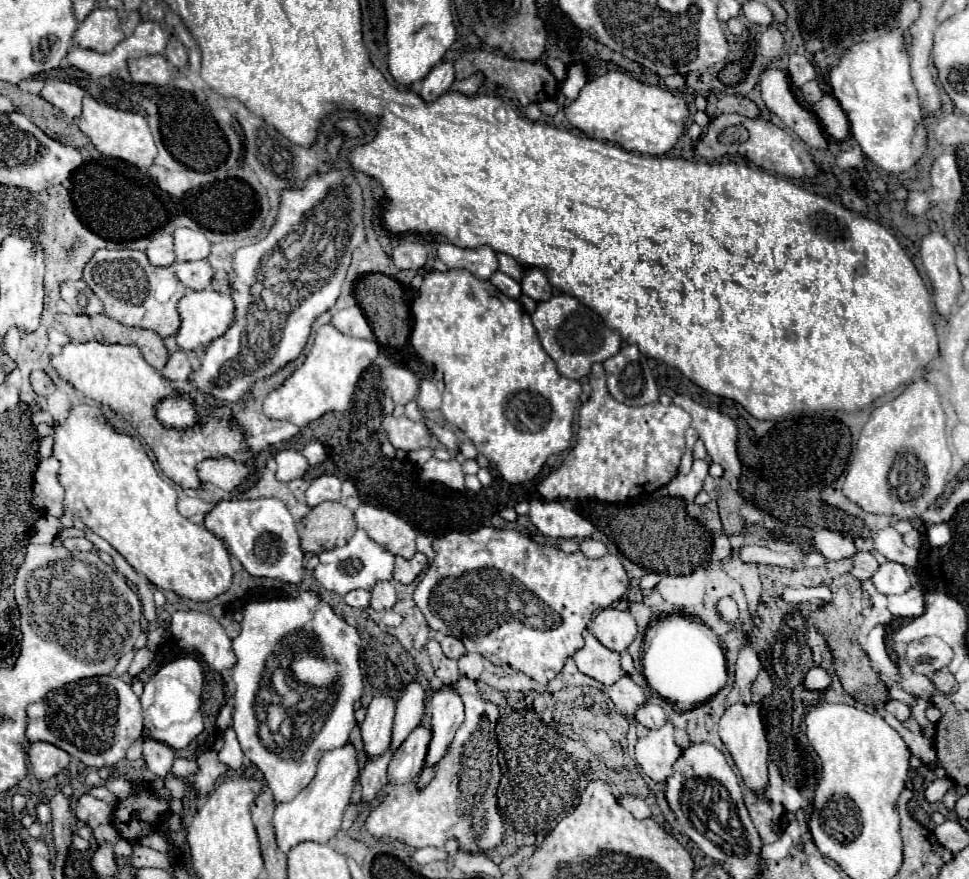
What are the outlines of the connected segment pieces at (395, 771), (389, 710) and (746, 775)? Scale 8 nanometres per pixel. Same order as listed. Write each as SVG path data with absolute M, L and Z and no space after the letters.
M423 725L407 735L407 739L395 749L389 761L389 771L387 771L389 785L403 785L415 781L415 777L423 769L429 741L431 741L431 729Z
M381 695L369 703L367 717L361 725L361 737L363 737L363 747L367 753L367 759L381 757L383 753L389 751L393 715L395 715L395 703L391 697Z
M733 703L725 709L721 721L719 721L719 735L727 751L731 753L745 785L753 789L755 793L761 793L763 787L767 785L767 737L765 737L765 727L761 719L761 707L757 703Z

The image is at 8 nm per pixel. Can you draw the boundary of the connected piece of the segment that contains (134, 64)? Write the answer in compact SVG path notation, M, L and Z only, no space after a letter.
M147 55L129 61L129 73L135 83L167 85L171 81L171 67L163 55Z

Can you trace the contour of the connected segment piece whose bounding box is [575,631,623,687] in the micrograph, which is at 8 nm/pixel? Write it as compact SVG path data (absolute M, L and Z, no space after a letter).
M583 631L585 647L575 653L575 663L577 669L595 681L603 683L605 687L613 685L621 675L621 663L619 663L619 653L603 647L589 631Z

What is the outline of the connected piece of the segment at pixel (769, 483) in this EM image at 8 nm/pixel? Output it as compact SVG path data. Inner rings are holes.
M743 409L735 411L739 429L737 453L743 463L739 493L747 503L791 525L825 527L837 533L845 533L853 539L871 535L863 519L831 507L821 499L821 489L833 483L843 473L847 457L851 453L851 431L843 421L835 417L833 411L775 421L759 439L749 423L751 415L743 413Z

